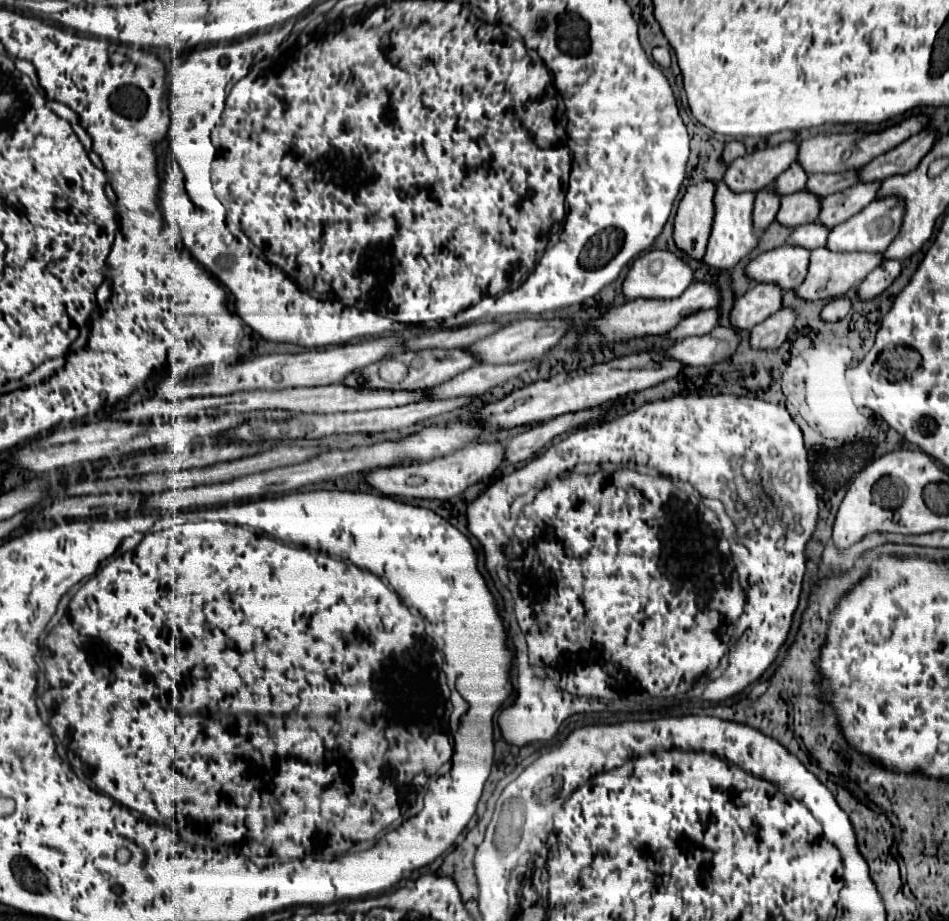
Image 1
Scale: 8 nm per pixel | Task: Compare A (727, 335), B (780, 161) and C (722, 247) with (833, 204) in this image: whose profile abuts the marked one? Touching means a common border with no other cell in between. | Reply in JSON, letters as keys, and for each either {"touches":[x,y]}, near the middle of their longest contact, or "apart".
{"A":"apart","B":"apart","C":"apart"}

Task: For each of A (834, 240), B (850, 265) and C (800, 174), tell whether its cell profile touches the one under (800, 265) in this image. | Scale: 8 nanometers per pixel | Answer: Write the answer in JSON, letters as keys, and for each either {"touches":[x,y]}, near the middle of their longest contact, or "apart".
{"A":"apart","B":{"touches":[807,271]},"C":"apart"}

